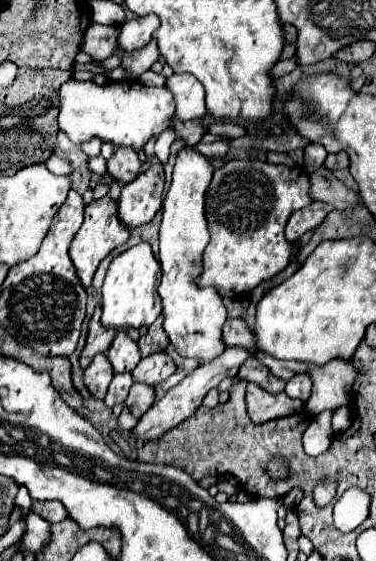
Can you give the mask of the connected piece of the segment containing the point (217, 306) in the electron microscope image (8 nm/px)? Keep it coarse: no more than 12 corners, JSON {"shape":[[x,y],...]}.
{"shape":[[187,146],[163,202],[157,292],[177,354],[225,350],[227,312],[199,288],[213,166]]}

